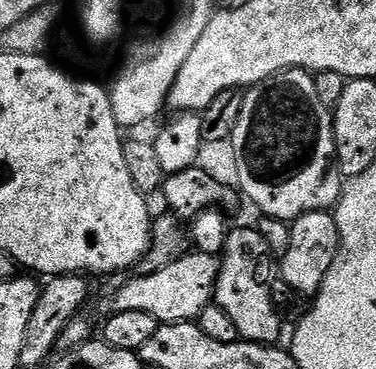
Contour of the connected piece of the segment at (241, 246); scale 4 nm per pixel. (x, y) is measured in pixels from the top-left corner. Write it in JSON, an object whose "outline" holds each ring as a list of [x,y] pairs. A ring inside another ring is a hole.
{"outline":[[[257,228],[231,229],[223,244],[220,261],[222,267],[214,289],[213,305],[224,308],[224,312],[232,316],[239,339],[259,342],[262,346],[275,345],[282,334],[282,318],[278,315],[278,306],[274,303],[273,292],[270,291],[274,278],[276,282],[276,262],[264,236]]]}

